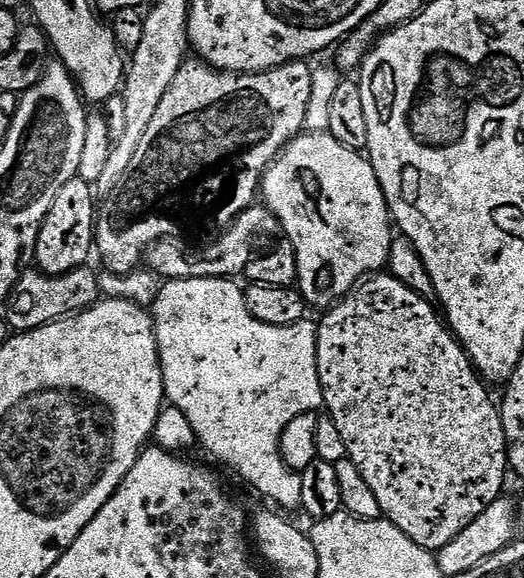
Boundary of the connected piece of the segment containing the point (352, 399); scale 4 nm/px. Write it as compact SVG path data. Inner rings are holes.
M375 273L358 284L350 294L334 304L325 312L318 328L318 372L322 382L322 398L329 418L336 421L336 429L340 429L340 437L344 437L344 445L348 458L364 473L364 481L372 485L372 493L376 493L376 501L380 501L383 516L395 523L416 545L425 547L427 551L438 552L448 541L452 541L473 519L480 517L492 501L502 494L502 486L508 476L508 456L506 454L506 434L502 428L501 410L490 400L486 392L487 384L483 382L470 356L462 348L462 344L454 337L453 331L444 322L443 316L436 310L429 299L420 297L404 281L400 281L389 273Z

